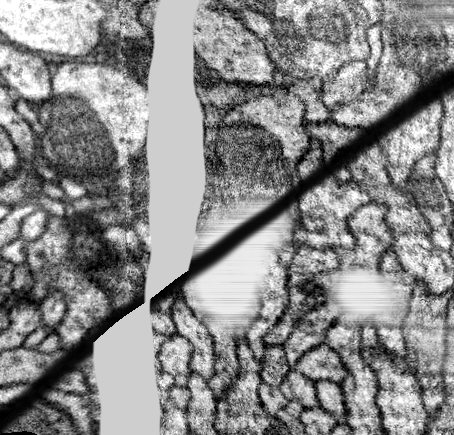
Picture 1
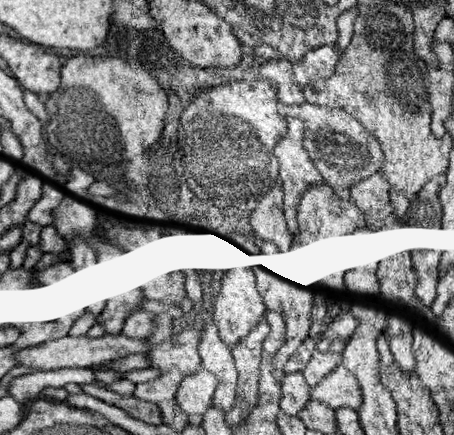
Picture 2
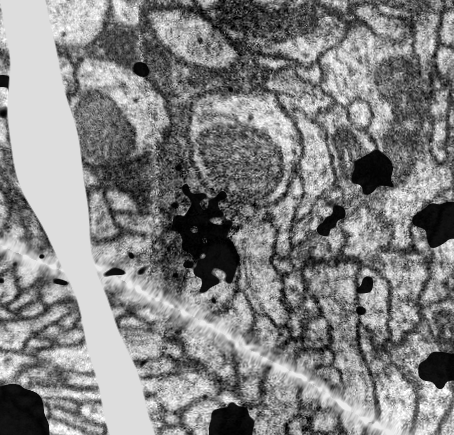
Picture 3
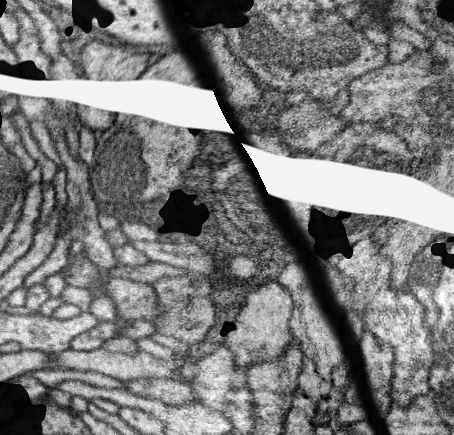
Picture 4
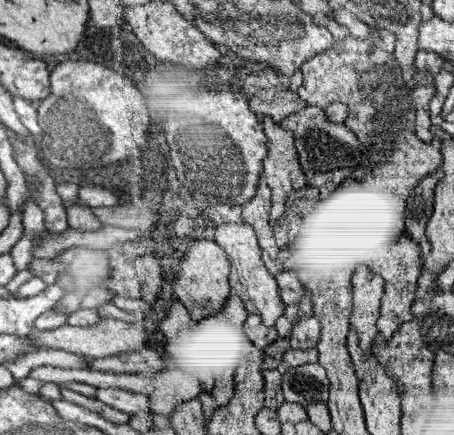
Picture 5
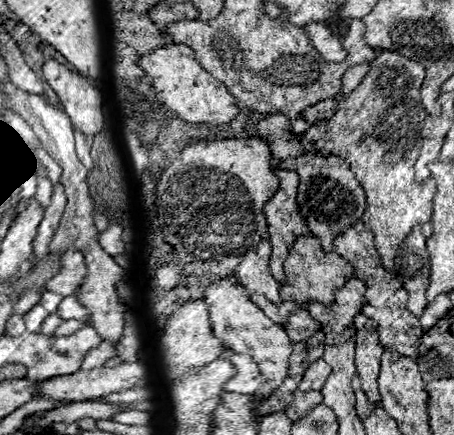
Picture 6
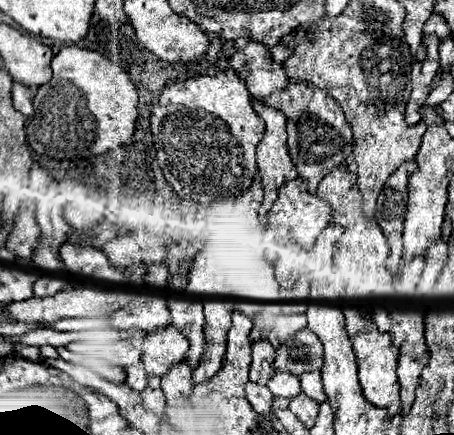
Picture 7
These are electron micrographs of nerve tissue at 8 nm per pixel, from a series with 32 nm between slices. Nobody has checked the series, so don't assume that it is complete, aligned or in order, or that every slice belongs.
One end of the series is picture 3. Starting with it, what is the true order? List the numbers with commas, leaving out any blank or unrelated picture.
3, 5, 4, 7, 6, 2, 1

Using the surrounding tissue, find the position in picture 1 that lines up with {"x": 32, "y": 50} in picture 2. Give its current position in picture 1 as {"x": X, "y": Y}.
{"x": 20, "y": 54}

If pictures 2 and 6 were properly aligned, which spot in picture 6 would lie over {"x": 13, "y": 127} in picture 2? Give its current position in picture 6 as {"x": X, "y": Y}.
{"x": 63, "y": 175}

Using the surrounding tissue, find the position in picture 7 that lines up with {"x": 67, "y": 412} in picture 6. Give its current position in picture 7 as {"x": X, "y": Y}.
{"x": 26, "y": 337}

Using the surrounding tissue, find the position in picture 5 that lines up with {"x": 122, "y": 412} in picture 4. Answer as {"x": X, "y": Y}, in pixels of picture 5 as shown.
{"x": 101, "y": 393}

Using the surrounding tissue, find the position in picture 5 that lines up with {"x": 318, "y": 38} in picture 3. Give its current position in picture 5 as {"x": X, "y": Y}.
{"x": 304, "y": 46}

